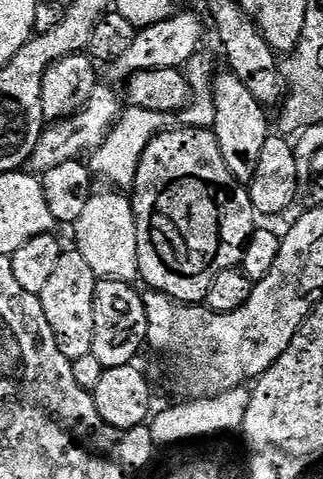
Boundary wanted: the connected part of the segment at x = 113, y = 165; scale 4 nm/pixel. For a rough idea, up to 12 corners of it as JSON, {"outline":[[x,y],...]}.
{"outline":[[186,67],[193,100],[176,114],[127,107],[88,160],[120,190],[136,183],[152,138],[168,129],[211,129],[214,69]]}

